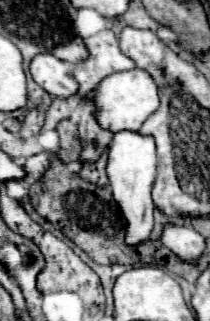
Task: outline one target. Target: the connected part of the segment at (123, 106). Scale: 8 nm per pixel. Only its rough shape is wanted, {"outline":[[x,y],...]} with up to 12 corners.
{"outline":[[142,69],[106,77],[92,93],[98,123],[138,131],[160,103]]}

